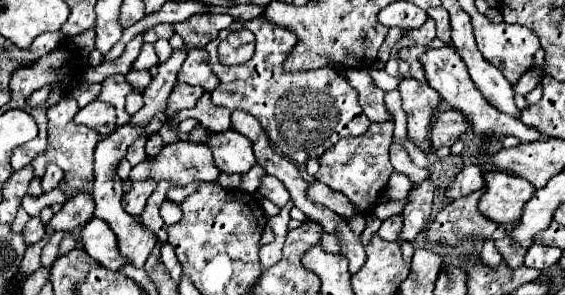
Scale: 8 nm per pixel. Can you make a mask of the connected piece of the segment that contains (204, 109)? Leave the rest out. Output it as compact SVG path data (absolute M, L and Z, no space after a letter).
M208 92L202 94L202 98L194 108L178 112L168 119L168 122L178 125L188 118L195 118L204 128L210 128L212 132L224 132L230 128L230 110L212 104Z

